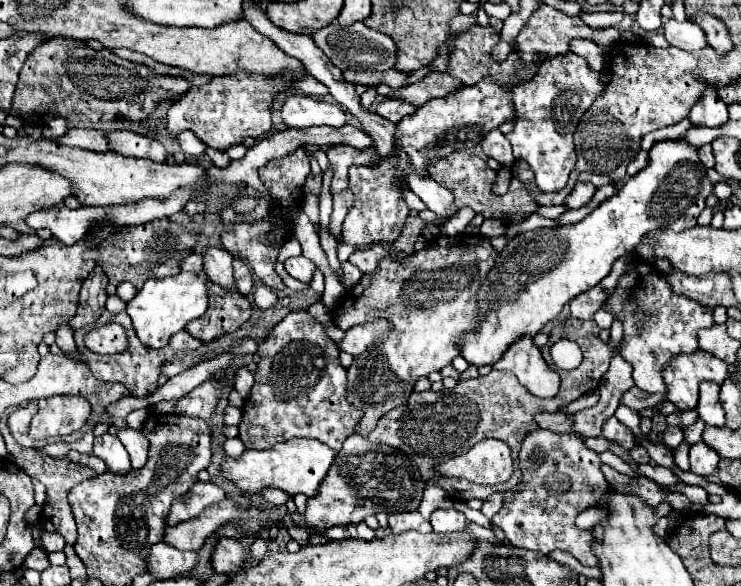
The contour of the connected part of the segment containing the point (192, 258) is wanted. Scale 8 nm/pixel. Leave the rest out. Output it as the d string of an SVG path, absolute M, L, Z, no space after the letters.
M192 252L188 254L182 264L180 264L180 270L186 270L186 272L202 272L202 256Z

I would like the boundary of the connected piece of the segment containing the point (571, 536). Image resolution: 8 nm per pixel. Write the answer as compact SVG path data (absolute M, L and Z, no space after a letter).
M550 430L530 432L520 448L520 470L522 470L522 492L506 492L502 510L492 522L504 530L506 540L512 546L550 554L552 550L570 552L582 566L598 566L592 546L596 542L592 530L580 530L576 516L580 508L574 506L596 506L598 500L608 492L608 482L600 472L600 458L588 450L576 434L554 434Z

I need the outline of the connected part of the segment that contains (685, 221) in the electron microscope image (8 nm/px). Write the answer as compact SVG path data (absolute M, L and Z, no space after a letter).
M684 136L676 140L660 140L654 142L650 149L650 160L644 170L632 176L612 198L604 200L592 214L588 214L582 222L562 226L562 228L540 228L532 232L524 232L510 240L510 244L496 258L494 268L488 278L482 282L478 290L478 312L480 326L476 334L468 334L460 340L460 354L476 366L494 364L500 360L504 350L522 334L538 334L542 326L554 320L566 302L574 296L594 288L612 268L618 256L624 256L634 250L640 238L654 230L684 230L696 226L698 214L704 210L706 198L712 194L714 184L706 176L706 166L698 158L698 150L686 142Z

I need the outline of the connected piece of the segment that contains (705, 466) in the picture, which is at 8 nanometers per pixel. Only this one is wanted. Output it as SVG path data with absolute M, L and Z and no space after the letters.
M702 440L690 446L690 472L698 476L712 476L718 468L718 462L720 456L712 448L706 448Z

